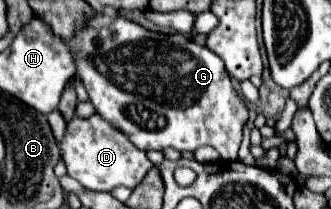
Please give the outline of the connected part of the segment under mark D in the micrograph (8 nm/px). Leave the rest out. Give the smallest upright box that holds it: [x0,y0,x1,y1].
[60,114,154,192]

